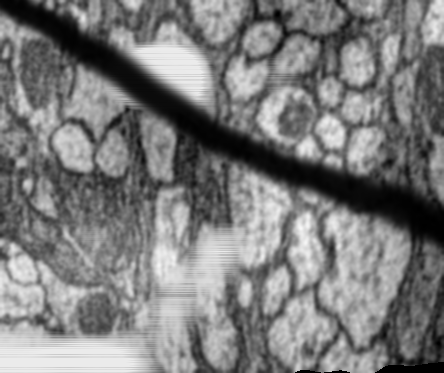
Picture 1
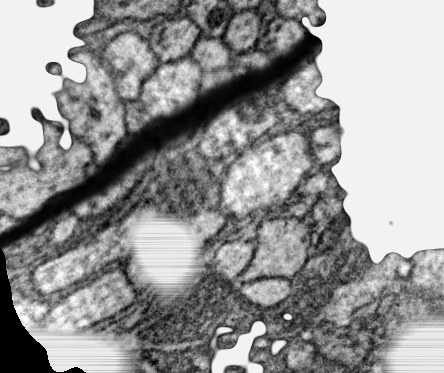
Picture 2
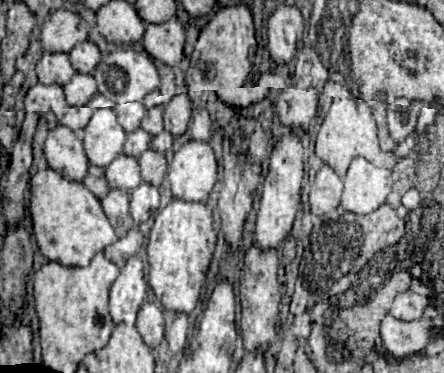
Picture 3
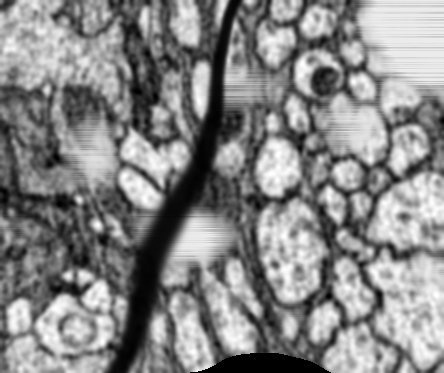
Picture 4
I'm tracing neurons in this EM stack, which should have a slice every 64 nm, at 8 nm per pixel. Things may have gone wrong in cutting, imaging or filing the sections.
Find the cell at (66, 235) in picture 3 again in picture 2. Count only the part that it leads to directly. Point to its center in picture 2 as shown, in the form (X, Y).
(82, 98)

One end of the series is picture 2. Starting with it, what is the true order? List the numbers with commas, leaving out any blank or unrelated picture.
2, 4, 1, 3

